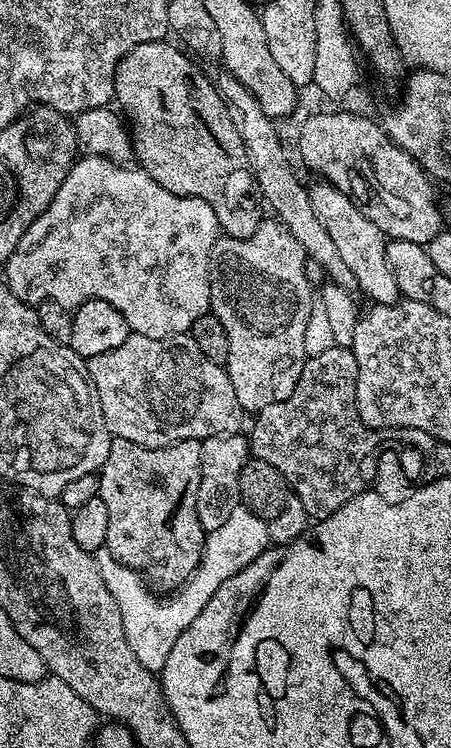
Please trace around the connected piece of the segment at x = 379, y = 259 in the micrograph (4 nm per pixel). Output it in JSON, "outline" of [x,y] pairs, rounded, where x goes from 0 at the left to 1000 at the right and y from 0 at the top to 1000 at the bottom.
{"outline":[[[701,243],[683,251],[687,275],[696,275],[696,286],[705,286],[705,294],[714,302],[723,302],[723,313],[749,333],[758,350],[776,356],[776,366],[785,366],[796,389],[807,389],[818,396],[825,406],[876,406],[889,400],[882,388],[882,377],[860,354],[860,341],[851,333],[856,317],[849,310],[803,286],[803,281],[789,278],[789,271],[758,254],[749,254],[738,246]]]}

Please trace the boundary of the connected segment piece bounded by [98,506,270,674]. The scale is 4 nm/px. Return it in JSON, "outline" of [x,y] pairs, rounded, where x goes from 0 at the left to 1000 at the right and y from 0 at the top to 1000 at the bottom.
{"outline":[[[528,678],[519,687],[510,687],[510,693],[501,693],[497,702],[459,713],[443,755],[417,779],[361,799],[341,795],[339,787],[322,781],[310,766],[264,754],[237,735],[224,737],[217,743],[222,766],[244,794],[253,797],[253,805],[262,805],[262,816],[275,828],[279,858],[288,858],[288,869],[297,872],[306,885],[324,890],[328,898],[361,898],[368,880],[377,880],[377,869],[386,869],[386,858],[395,858],[404,842],[412,842],[412,837],[421,837],[421,832],[430,832],[430,826],[448,821],[448,810],[457,810],[457,805],[475,799],[475,789],[483,789],[483,783],[492,783],[501,773],[554,757],[554,751],[563,751],[563,746],[572,746],[572,741],[596,731],[594,697],[572,693],[572,687],[550,679]]]}

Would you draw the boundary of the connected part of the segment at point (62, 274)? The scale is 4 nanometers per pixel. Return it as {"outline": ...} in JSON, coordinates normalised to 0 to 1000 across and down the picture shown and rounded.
{"outline":[[[184,207],[146,233],[129,259],[120,259],[106,279],[62,303],[58,313],[49,313],[31,340],[22,340],[18,352],[7,354],[4,374],[40,400],[64,409],[78,409],[98,401],[118,401],[153,414],[166,414],[193,401],[244,404],[244,409],[253,409],[253,414],[262,414],[271,425],[279,425],[293,444],[315,447],[324,452],[368,455],[375,449],[410,448],[430,436],[430,430],[439,430],[439,425],[463,421],[470,405],[466,404],[461,352],[466,334],[477,329],[481,320],[483,301],[475,291],[475,281],[466,281],[466,275],[448,265],[377,259],[377,254],[350,249],[350,243],[341,243],[341,238],[333,238],[308,222],[277,222],[257,219],[248,214],[233,214],[226,209]]]}

